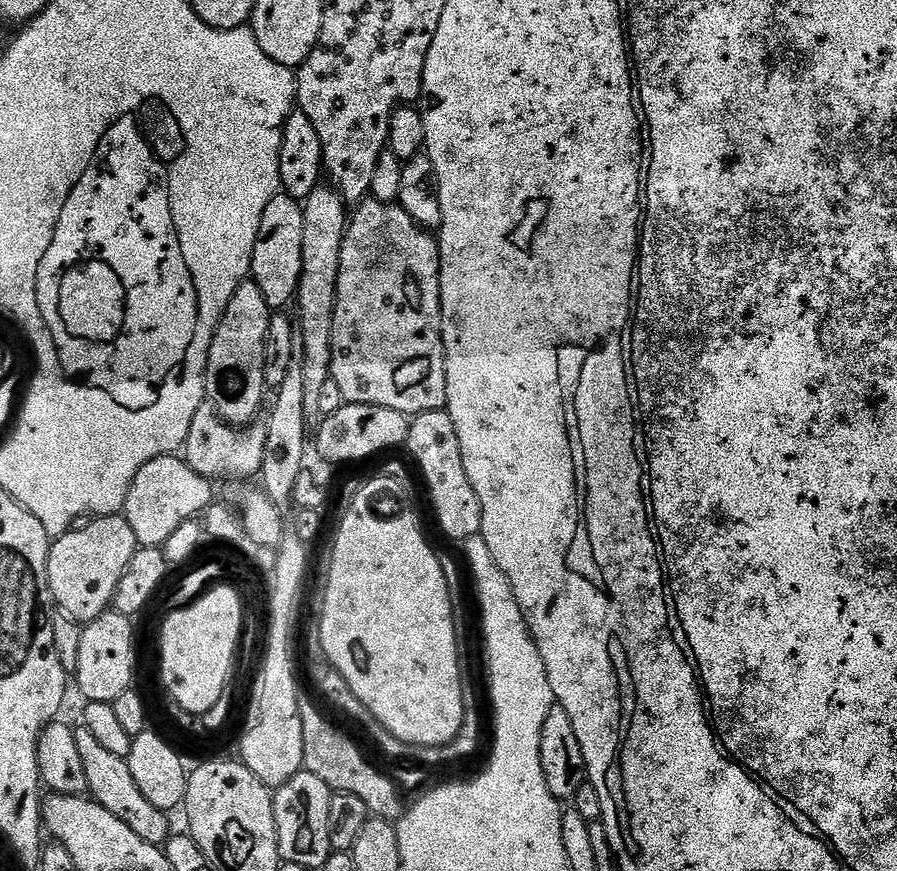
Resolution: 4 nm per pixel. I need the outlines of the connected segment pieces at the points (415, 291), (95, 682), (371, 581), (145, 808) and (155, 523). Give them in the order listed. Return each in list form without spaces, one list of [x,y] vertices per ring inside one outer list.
[[[365,198],[355,205],[344,232],[342,258],[338,266],[338,286],[336,287],[336,309],[334,310],[334,338],[332,339],[332,375],[338,386],[340,400],[350,404],[369,404],[398,410],[405,414],[441,410],[446,405],[446,370],[444,369],[444,335],[440,317],[440,245],[431,231],[420,228],[400,208],[399,203],[387,204]]]
[[[109,610],[96,620],[83,625],[78,646],[78,666],[74,684],[80,687],[85,701],[111,704],[123,692],[133,687],[132,675],[136,672],[136,636],[132,633],[133,621],[122,613]]]
[[[356,500],[356,508],[346,508],[340,525],[336,528],[336,541],[332,544],[332,561],[328,564],[328,581],[324,584],[324,605],[320,608],[320,648],[324,651],[323,659],[350,686],[350,690],[370,710],[379,724],[394,738],[403,744],[416,747],[440,747],[449,744],[462,730],[464,721],[464,684],[460,681],[460,644],[456,641],[456,616],[452,613],[452,592],[448,589],[448,576],[440,565],[434,549],[428,545],[418,520],[392,520],[392,524],[384,524],[384,520],[372,520],[364,503]]]
[[[83,726],[75,729],[76,741],[78,742],[78,755],[82,757],[82,766],[86,769],[86,782],[88,783],[88,792],[91,799],[101,804],[118,822],[126,822],[138,838],[157,846],[163,846],[168,843],[168,837],[173,835],[174,828],[168,819],[169,813],[163,812],[161,808],[155,808],[150,802],[146,802],[146,794],[138,790],[138,782],[134,782],[134,774],[130,774],[130,766],[127,759],[118,754],[110,754],[86,730]]]
[[[179,455],[159,456],[154,462],[146,462],[146,466],[134,474],[134,482],[130,482],[122,513],[130,522],[130,530],[134,530],[137,545],[141,548],[163,546],[182,522],[197,519],[214,503],[212,488],[213,481],[194,474]]]

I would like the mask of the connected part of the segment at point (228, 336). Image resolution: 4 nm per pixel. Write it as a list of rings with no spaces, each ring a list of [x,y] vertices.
[[[248,278],[238,286],[234,298],[230,298],[220,325],[216,327],[208,351],[208,369],[204,371],[204,395],[207,403],[225,424],[248,426],[259,417],[256,415],[260,412],[260,403],[266,393],[266,334],[270,330],[273,315],[273,309],[269,308],[266,298],[262,298],[262,290],[258,290],[256,283]]]

